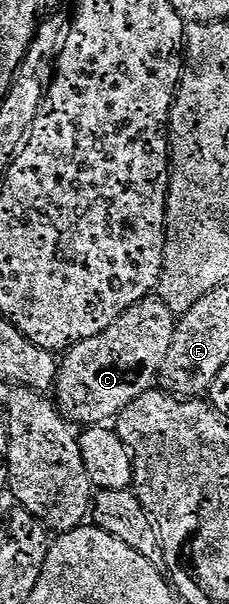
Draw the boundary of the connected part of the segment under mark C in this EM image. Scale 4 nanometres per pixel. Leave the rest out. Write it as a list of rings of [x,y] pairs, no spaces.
[[[159,298],[140,300],[122,318],[118,318],[102,334],[84,344],[75,344],[63,353],[54,385],[55,403],[73,425],[107,425],[115,421],[130,402],[157,387],[164,352],[148,344],[140,348],[159,330],[159,320],[169,319],[168,305]]]

